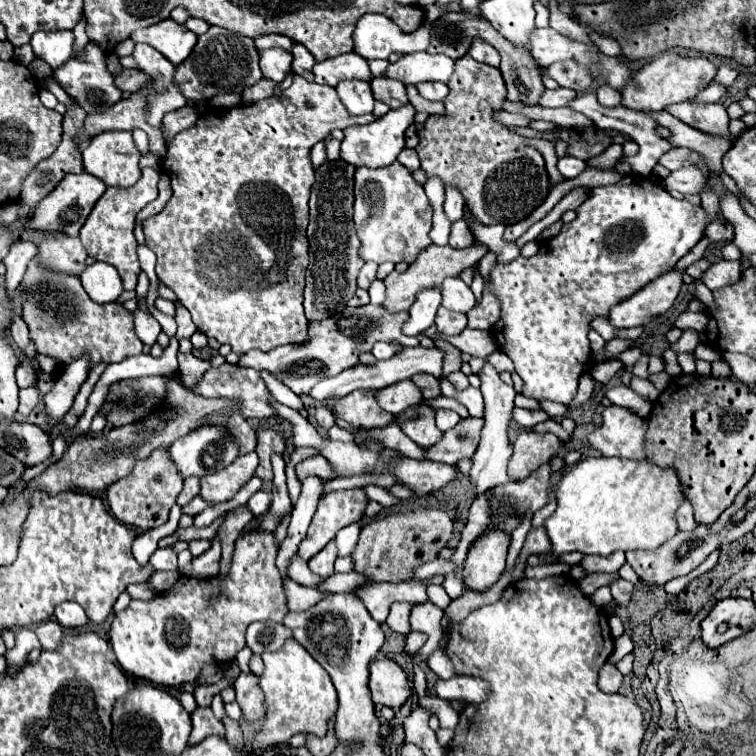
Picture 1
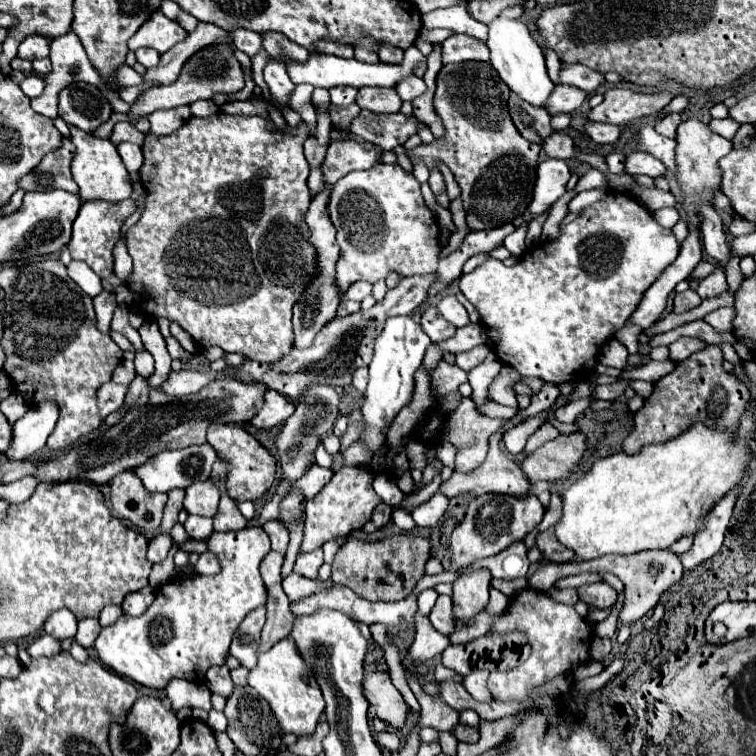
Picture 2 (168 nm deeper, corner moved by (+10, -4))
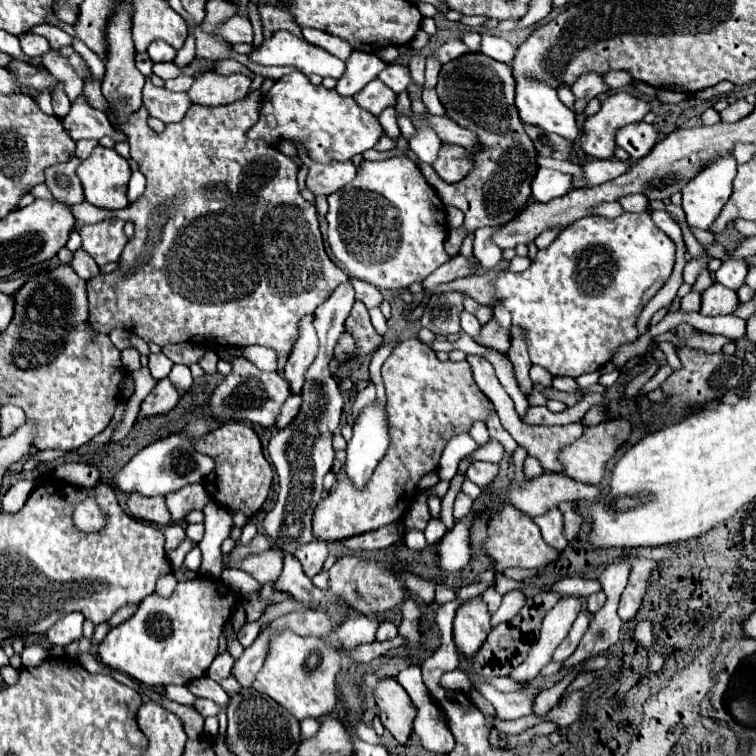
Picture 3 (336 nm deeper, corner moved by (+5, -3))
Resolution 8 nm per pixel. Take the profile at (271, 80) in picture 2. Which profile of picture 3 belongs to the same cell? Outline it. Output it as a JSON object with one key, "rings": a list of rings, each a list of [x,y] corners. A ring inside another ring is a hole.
{"rings":[[[299,70],[279,78],[271,86],[263,98],[259,120],[247,132],[249,138],[261,138],[271,146],[277,146],[281,140],[291,140],[295,146],[301,144],[307,150],[307,156],[321,164],[331,160],[351,160],[373,148],[383,134],[385,130],[377,116],[359,108],[353,98],[343,98],[335,90],[327,90],[323,84],[311,84]]]}

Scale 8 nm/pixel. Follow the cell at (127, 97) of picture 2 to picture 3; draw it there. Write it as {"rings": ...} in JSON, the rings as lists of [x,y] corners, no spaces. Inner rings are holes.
{"rings":[[[181,75],[165,81],[164,87],[173,92],[186,92],[192,86],[193,81],[193,76]]]}

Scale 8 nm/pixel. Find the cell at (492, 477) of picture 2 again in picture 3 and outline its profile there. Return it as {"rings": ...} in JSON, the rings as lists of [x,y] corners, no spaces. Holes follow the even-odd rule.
{"rings":[[[541,474],[527,480],[523,486],[513,486],[509,490],[509,502],[525,516],[543,516],[545,512],[559,508],[567,502],[593,502],[601,494],[599,486],[583,484],[565,474]]]}

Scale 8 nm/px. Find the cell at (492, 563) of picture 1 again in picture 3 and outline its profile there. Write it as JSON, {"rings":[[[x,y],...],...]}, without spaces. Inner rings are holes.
{"rings":[[[473,598],[457,610],[453,624],[453,638],[459,654],[475,656],[475,650],[485,642],[491,632],[489,612],[481,598]]]}

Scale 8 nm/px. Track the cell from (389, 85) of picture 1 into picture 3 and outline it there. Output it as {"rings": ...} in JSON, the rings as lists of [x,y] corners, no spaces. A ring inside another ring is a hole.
{"rings":[[[377,78],[371,80],[363,90],[359,90],[353,100],[369,110],[371,114],[379,116],[387,106],[395,106],[395,92],[391,92],[391,88],[387,88],[383,82],[379,82]]]}

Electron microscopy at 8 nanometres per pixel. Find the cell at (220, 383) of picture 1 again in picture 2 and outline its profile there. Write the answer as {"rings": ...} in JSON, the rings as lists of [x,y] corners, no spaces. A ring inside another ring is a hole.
{"rings":[[[266,389],[264,403],[262,403],[258,415],[254,415],[254,419],[250,419],[250,423],[258,429],[270,429],[274,425],[284,423],[292,413],[294,413],[294,401],[286,399],[284,395],[276,393],[274,389]]]}

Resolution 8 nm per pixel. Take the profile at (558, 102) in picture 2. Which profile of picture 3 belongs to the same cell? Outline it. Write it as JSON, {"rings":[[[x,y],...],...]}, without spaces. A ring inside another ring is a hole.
{"rings":[[[581,74],[579,80],[571,86],[571,92],[575,98],[595,98],[601,92],[607,92],[609,86],[603,82],[601,74]]]}

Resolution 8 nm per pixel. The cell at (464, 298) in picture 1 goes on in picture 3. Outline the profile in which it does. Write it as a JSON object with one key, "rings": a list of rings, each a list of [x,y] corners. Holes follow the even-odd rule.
{"rings":[[[461,312],[461,328],[463,328],[471,338],[475,338],[475,336],[479,336],[481,324],[479,324],[479,320],[477,320],[473,314]]]}

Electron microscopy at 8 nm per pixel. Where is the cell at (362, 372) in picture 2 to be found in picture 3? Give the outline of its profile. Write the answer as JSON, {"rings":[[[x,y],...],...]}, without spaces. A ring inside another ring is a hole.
{"rings":[[[369,383],[368,386],[358,393],[358,398],[352,406],[352,417],[356,420],[363,409],[371,405],[376,400],[376,388],[374,384]]]}

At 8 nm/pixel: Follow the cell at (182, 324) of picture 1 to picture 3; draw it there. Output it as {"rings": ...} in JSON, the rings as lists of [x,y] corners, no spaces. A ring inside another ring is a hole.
{"rings":[[[209,350],[201,360],[199,360],[199,364],[201,364],[201,368],[207,372],[207,374],[215,374],[217,372],[217,354],[213,352],[213,350]]]}

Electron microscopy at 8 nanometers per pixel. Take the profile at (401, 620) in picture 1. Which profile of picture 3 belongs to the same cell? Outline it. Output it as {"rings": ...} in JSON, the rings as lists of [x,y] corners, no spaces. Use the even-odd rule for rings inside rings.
{"rings":[[[383,622],[383,624],[379,626],[379,632],[377,632],[377,640],[379,640],[379,642],[391,640],[391,638],[395,638],[395,636],[397,636],[397,626],[395,626],[395,624]]]}

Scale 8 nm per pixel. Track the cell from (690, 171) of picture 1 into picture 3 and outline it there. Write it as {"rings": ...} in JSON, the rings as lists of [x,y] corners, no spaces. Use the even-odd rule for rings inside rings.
{"rings":[[[739,260],[723,262],[723,266],[715,272],[715,280],[735,292],[745,284],[745,276],[747,276],[747,266]]]}

